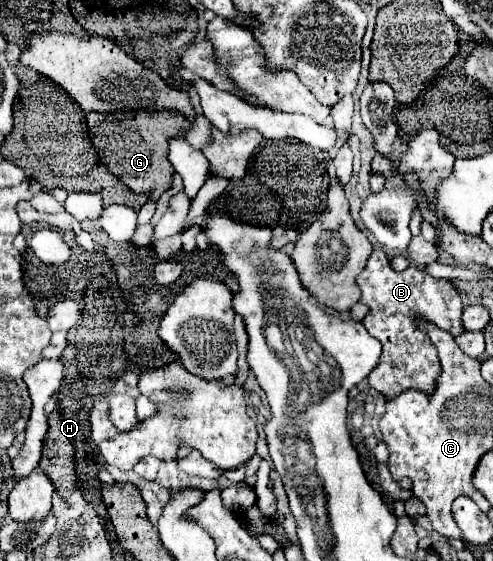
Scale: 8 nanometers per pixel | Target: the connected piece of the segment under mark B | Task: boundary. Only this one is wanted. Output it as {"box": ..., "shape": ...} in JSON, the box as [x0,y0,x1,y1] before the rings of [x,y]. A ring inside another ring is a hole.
{"box":[356,250,462,400],"shape":[[[374,250],[370,254],[366,268],[356,278],[356,284],[362,290],[360,304],[370,308],[362,324],[382,344],[380,362],[368,376],[370,386],[384,394],[386,400],[404,392],[404,388],[420,388],[424,392],[432,392],[432,384],[440,372],[438,352],[428,336],[416,328],[414,316],[420,314],[450,334],[462,334],[462,302],[454,284],[444,278],[432,278],[418,266],[408,266],[404,272],[396,272],[390,266],[390,258],[382,250]]]}

